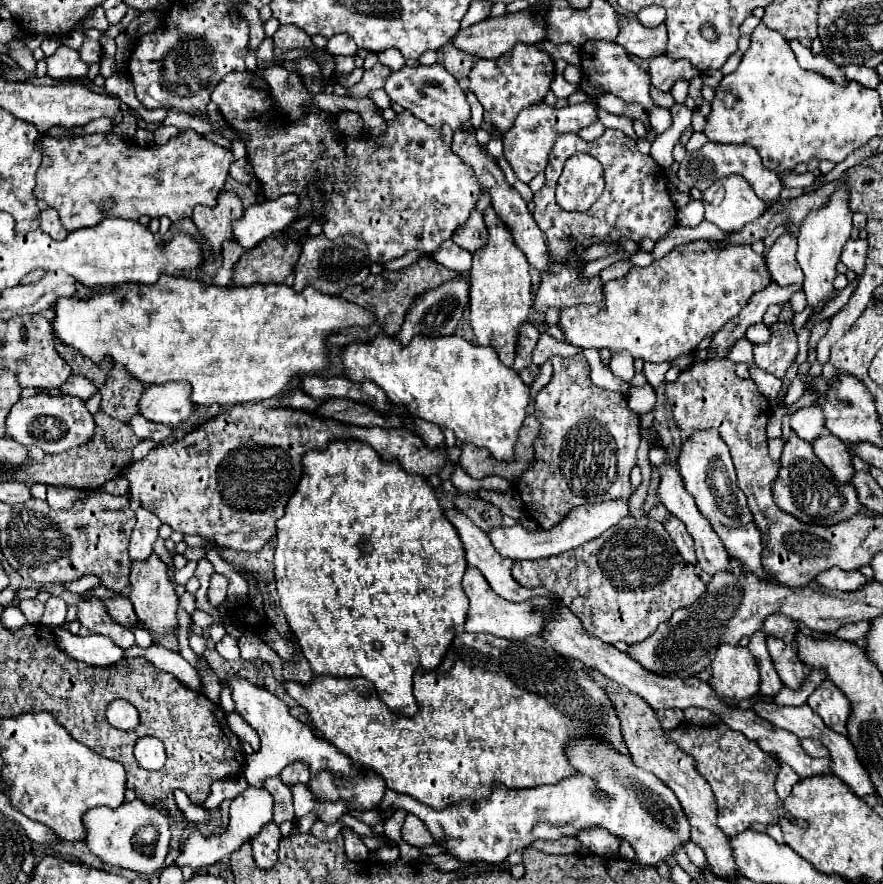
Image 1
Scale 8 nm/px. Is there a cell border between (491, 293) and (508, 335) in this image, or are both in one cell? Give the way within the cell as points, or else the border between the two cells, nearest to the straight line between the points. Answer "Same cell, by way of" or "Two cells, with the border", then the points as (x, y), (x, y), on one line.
Same cell, by way of (503, 315)

